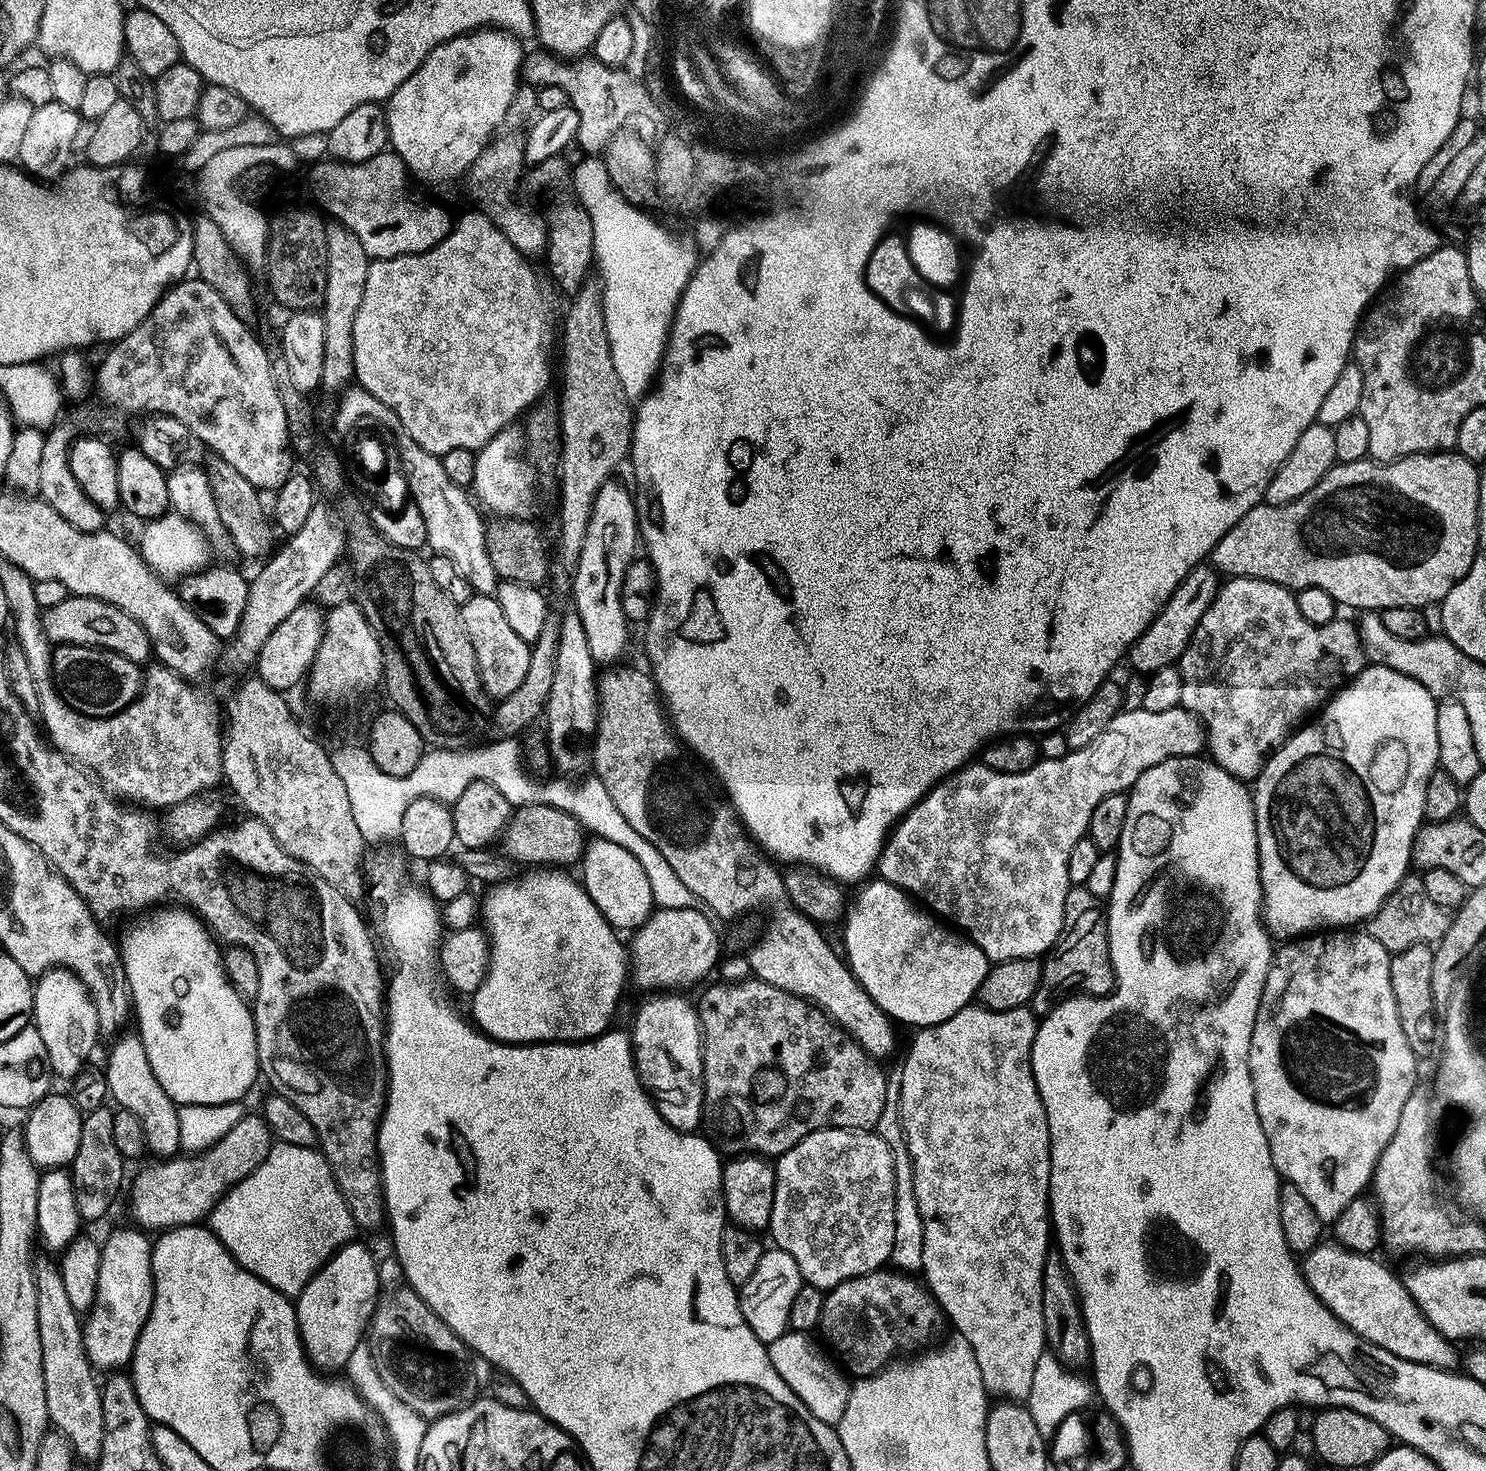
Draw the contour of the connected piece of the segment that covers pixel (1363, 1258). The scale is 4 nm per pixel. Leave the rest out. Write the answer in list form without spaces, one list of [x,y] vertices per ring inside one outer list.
[[[1321,1242],[1316,1245],[1314,1250],[1303,1253],[1302,1275],[1313,1294],[1348,1329],[1361,1336],[1363,1340],[1370,1341],[1374,1346],[1378,1346],[1382,1350],[1390,1350],[1390,1354],[1394,1354],[1398,1358],[1406,1358],[1410,1362],[1418,1362],[1422,1365],[1433,1365],[1435,1368],[1454,1370],[1459,1367],[1460,1354],[1458,1358],[1457,1345],[1438,1334],[1434,1330],[1434,1326],[1430,1326],[1429,1320],[1424,1317],[1422,1310],[1415,1304],[1414,1298],[1407,1292],[1403,1279],[1399,1275],[1396,1277],[1382,1261],[1375,1260],[1375,1255],[1352,1252],[1337,1242],[1329,1243]]]

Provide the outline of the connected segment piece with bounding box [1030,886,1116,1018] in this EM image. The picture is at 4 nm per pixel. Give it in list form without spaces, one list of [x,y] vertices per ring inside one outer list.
[[[1086,886],[1069,887],[1064,907],[1064,930],[1043,957],[1040,985],[1030,1007],[1037,1017],[1043,1018],[1073,994],[1106,996],[1115,987],[1116,975],[1108,949],[1108,917],[1101,897],[1090,894]]]

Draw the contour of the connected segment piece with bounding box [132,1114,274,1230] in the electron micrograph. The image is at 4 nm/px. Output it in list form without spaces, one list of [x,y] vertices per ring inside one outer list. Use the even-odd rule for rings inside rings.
[[[248,1114],[241,1115],[238,1122],[234,1122],[234,1126],[230,1126],[230,1130],[226,1130],[226,1134],[222,1134],[222,1138],[218,1138],[208,1148],[204,1149],[203,1152],[197,1152],[195,1154],[177,1154],[171,1158],[160,1158],[155,1162],[156,1164],[148,1164],[136,1177],[132,1180],[132,1216],[137,1225],[141,1229],[149,1230],[148,1228],[156,1228],[155,1230],[167,1230],[169,1228],[181,1228],[183,1224],[198,1224],[201,1223],[211,1213],[212,1208],[220,1200],[220,1197],[228,1192],[229,1189],[233,1188],[242,1178],[246,1178],[252,1173],[258,1166],[262,1166],[262,1162],[270,1154],[274,1143],[274,1137],[270,1126],[264,1121],[263,1115],[256,1114],[256,1116],[248,1116]]]

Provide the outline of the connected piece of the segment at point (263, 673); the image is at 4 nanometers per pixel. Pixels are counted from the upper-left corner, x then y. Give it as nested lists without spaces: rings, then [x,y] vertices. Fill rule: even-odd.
[[[305,602],[270,630],[270,638],[262,646],[262,650],[256,655],[254,665],[255,675],[266,686],[273,688],[275,692],[287,693],[296,683],[303,681],[312,669],[312,663],[318,652],[318,646],[322,642],[324,633],[325,613],[315,603]]]

